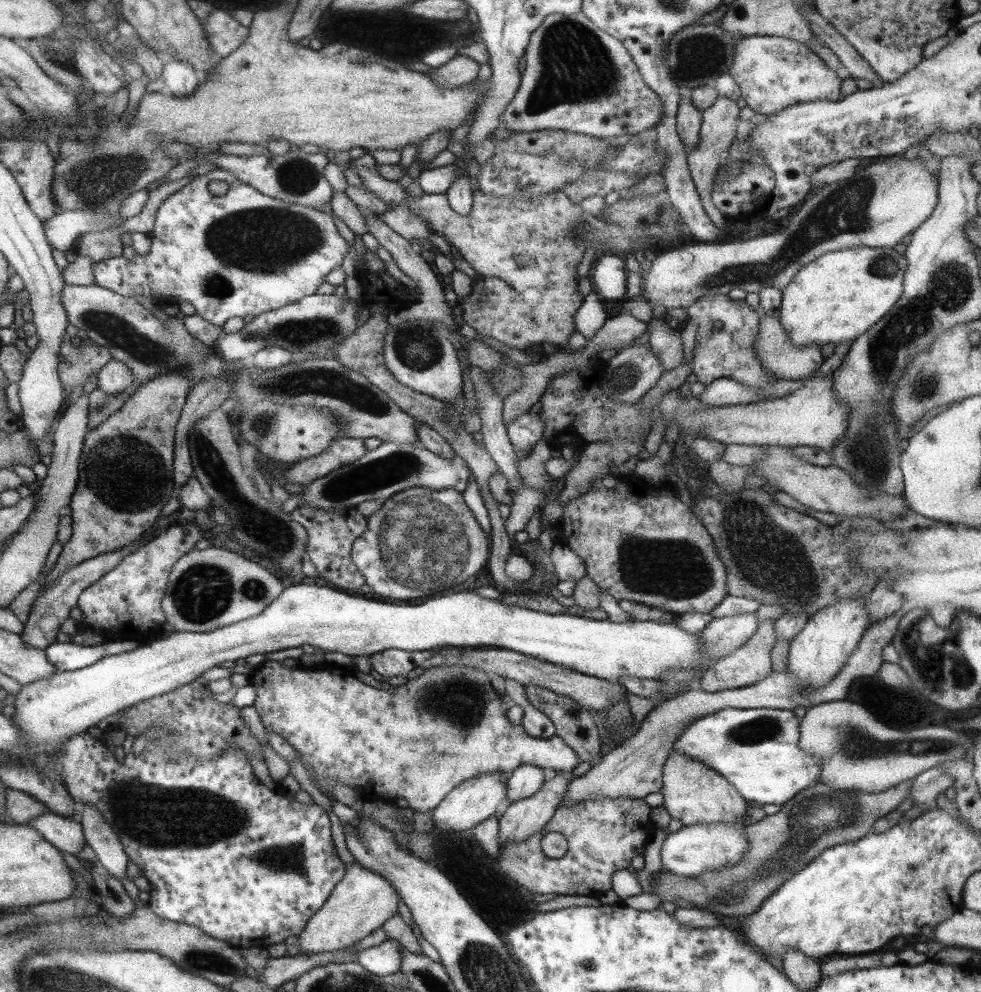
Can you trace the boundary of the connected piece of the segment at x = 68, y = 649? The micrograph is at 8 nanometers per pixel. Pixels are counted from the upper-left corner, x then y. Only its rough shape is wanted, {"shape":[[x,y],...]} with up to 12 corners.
{"shape":[[118,639],[84,646],[56,640],[45,649],[56,670],[90,666],[110,654],[135,650]]}

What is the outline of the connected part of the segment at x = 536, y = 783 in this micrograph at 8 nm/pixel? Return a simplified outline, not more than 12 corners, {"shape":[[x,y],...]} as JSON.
{"shape":[[522,764],[507,777],[510,804],[544,784],[544,769]]}

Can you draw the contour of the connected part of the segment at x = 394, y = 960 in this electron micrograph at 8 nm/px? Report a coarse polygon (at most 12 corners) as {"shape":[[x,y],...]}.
{"shape":[[396,939],[358,952],[356,961],[379,976],[400,972]]}

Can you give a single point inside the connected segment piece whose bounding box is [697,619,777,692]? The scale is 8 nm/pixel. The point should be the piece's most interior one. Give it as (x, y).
(749, 664)

